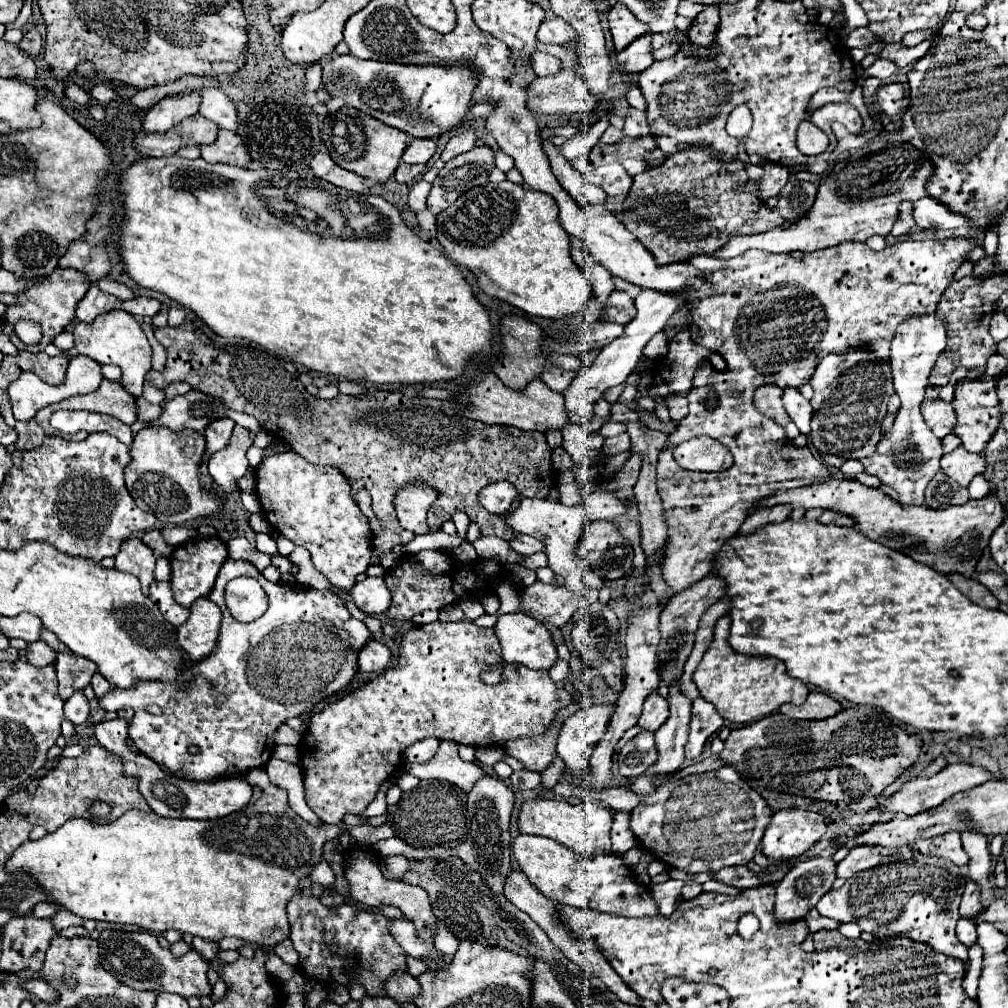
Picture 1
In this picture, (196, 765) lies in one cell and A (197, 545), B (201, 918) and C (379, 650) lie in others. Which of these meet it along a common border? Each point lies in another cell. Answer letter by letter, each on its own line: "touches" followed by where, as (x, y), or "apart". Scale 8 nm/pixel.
A: touches (217, 575)
B: touches (252, 770)
C: touches (359, 651)

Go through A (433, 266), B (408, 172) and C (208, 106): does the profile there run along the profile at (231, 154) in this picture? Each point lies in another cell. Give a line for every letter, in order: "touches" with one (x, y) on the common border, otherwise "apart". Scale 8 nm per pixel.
A: touches (223, 162)
B: apart
C: touches (228, 129)

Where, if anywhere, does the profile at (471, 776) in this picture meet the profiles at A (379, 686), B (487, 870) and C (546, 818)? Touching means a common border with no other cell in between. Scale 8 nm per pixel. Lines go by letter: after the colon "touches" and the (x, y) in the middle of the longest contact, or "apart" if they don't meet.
A: touches (451, 740)
B: touches (475, 783)
C: apart

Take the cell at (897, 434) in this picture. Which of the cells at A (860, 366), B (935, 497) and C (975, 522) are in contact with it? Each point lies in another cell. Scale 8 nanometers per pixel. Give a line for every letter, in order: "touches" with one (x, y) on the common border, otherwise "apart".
A: touches (873, 449)
B: touches (928, 484)
C: touches (909, 506)

